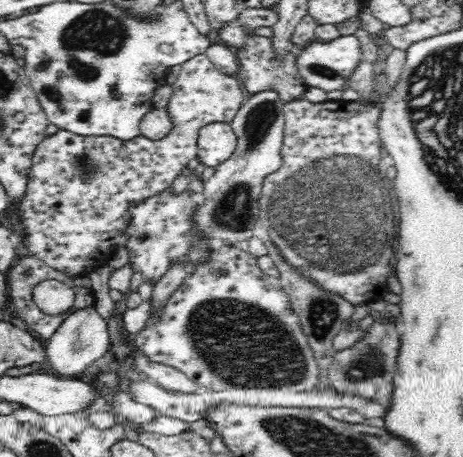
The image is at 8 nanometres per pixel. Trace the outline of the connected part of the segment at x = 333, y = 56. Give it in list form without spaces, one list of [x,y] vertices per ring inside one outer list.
[[[354,35],[339,36],[331,42],[311,41],[297,52],[296,69],[299,78],[307,86],[317,86],[327,92],[337,90],[362,60],[360,43]]]

